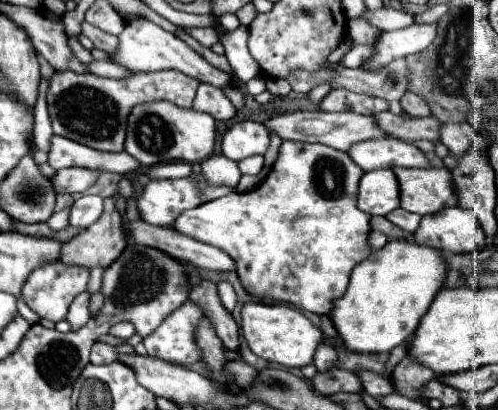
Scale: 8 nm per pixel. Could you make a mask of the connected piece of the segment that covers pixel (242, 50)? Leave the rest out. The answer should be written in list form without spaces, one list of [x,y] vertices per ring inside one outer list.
[[[240,26],[238,30],[230,30],[230,32],[224,30],[218,34],[218,38],[226,50],[226,58],[232,70],[242,82],[248,82],[256,74],[260,74],[260,66],[256,66],[256,62],[252,60],[248,52],[248,28],[246,26]]]

